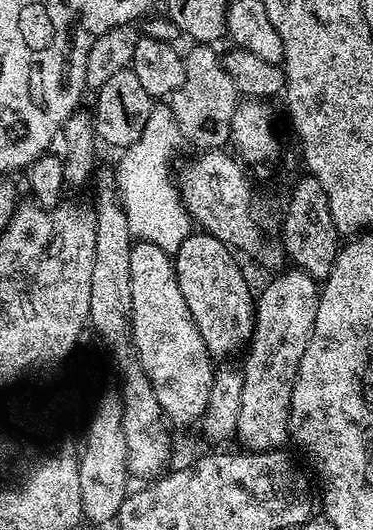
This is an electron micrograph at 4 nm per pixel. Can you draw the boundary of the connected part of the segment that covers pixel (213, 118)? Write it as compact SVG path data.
M206 42L195 43L193 47L184 56L184 83L169 97L168 103L183 141L191 140L198 150L221 149L231 139L233 115L240 103L240 93L236 82L232 82L228 74L223 57L220 52L218 56L214 49L217 47Z

